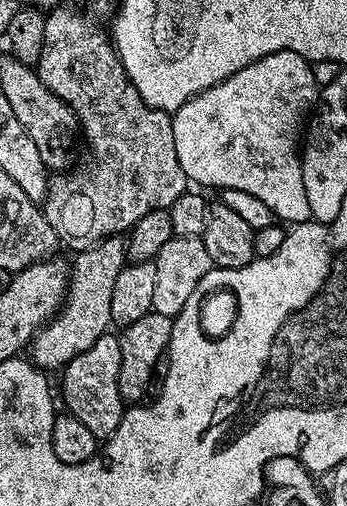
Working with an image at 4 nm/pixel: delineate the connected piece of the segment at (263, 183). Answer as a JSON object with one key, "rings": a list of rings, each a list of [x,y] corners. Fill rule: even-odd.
{"rings":[[[280,50],[271,52],[271,56],[263,56],[263,60],[255,60],[255,64],[247,64],[235,76],[227,76],[219,84],[199,92],[193,98],[184,99],[177,110],[177,114],[172,115],[173,131],[175,132],[175,156],[179,156],[179,168],[183,168],[186,179],[190,183],[198,182],[201,186],[214,186],[217,192],[223,190],[238,190],[239,192],[251,192],[251,196],[259,196],[267,208],[271,208],[274,219],[285,224],[296,224],[298,222],[308,222],[313,217],[311,204],[307,204],[307,188],[303,188],[303,168],[301,167],[301,148],[303,145],[303,131],[307,126],[307,119],[314,113],[319,101],[319,87],[316,84],[315,76],[312,74],[312,65],[299,52],[290,50]]]}

